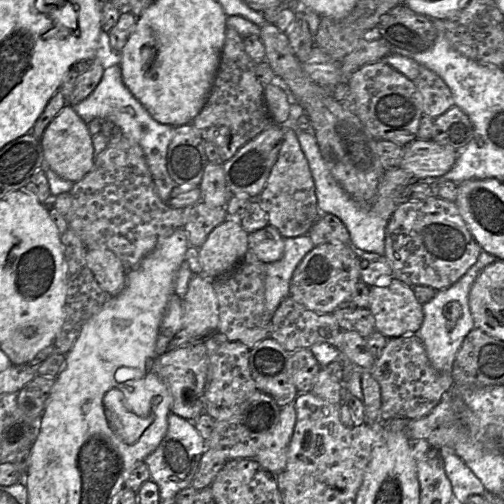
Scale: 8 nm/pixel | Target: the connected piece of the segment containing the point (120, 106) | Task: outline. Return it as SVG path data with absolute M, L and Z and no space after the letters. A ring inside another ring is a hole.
M120 65L106 68L94 91L87 98L72 107L86 124L95 118L110 121L121 129L123 137L134 141L141 147L155 185L156 193L164 203L167 203L172 189L176 186L176 183L168 173L166 165L167 149L174 136L175 127L160 124L151 117L145 107L123 83Z

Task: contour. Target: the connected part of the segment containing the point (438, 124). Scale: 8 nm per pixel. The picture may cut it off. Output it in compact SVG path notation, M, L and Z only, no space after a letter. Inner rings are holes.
M456 105L434 118L434 128L432 141L455 149L463 149L474 136L470 118Z

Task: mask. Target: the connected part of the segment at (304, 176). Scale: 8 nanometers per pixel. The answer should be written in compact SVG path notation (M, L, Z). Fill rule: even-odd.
M284 127L284 139L277 161L258 200L267 213L269 225L275 227L284 238L306 235L320 216L308 161L291 127Z

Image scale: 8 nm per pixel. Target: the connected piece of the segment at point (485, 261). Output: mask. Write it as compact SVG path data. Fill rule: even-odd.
M482 250L476 263L457 282L446 289L437 291L429 302L422 305L424 319L415 334L421 339L431 365L438 372L452 372L455 357L463 340L475 327L469 306L470 289L481 271L497 259L496 256Z

